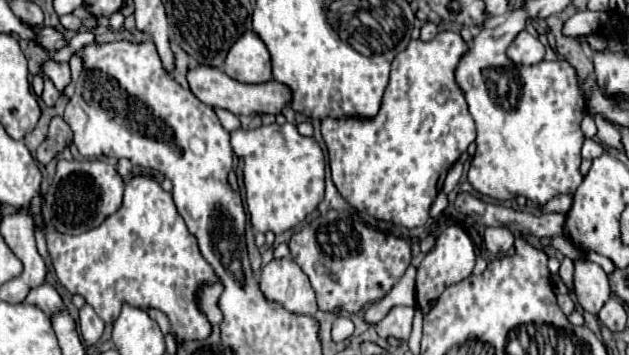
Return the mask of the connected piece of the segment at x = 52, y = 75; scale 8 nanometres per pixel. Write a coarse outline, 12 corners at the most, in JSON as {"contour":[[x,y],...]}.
{"contour":[[47,61],[43,75],[59,91],[71,83],[69,63]]}

